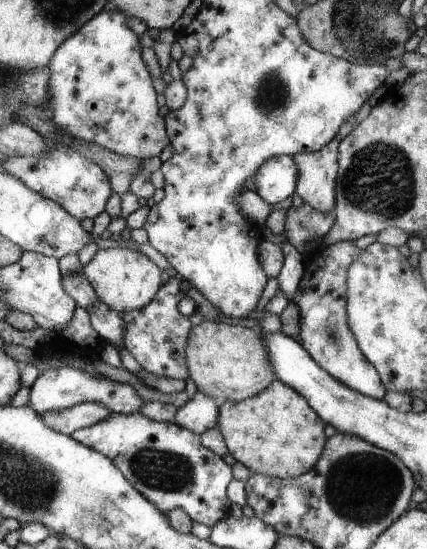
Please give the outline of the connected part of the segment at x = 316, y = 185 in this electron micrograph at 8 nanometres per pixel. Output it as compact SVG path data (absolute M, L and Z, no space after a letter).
M356 115L342 126L342 134L312 154L295 153L294 160L301 172L297 193L305 204L320 212L333 212L336 204L336 181L338 179L337 148L355 127Z

